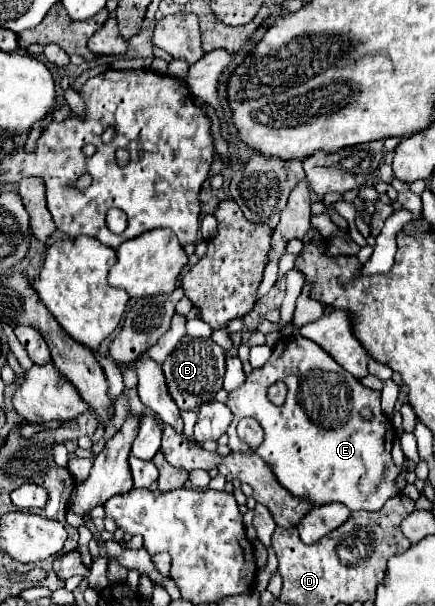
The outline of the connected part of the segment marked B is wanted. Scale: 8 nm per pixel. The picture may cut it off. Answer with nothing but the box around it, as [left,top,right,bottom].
[162,337,226,409]

